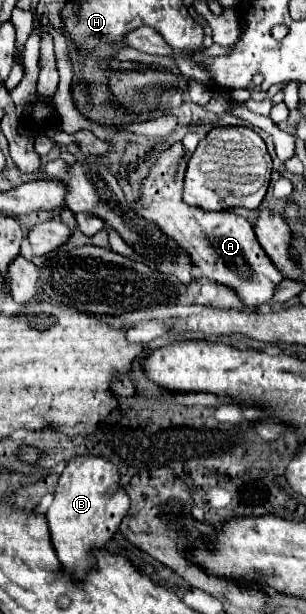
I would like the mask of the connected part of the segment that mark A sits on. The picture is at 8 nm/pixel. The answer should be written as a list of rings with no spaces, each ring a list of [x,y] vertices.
[[[181,143],[169,147],[161,159],[151,167],[149,177],[143,181],[143,191],[137,201],[137,213],[155,223],[165,235],[175,239],[193,259],[199,275],[233,289],[245,307],[261,307],[275,295],[275,287],[283,281],[283,275],[275,269],[263,247],[259,245],[253,225],[233,211],[203,211],[183,201],[183,173]]]

